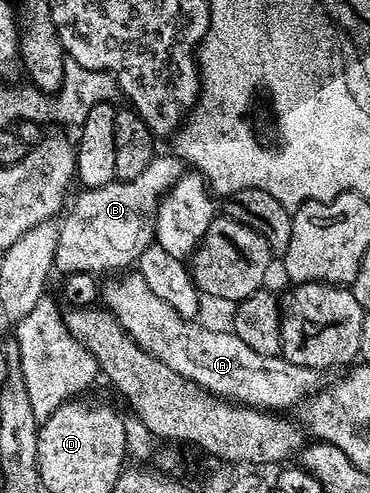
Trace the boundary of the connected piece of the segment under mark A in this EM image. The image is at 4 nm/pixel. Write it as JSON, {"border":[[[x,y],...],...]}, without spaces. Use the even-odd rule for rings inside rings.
{"border":[[[131,271],[123,276],[127,275],[102,286],[102,304],[141,348],[161,359],[177,375],[216,396],[267,411],[287,411],[290,405],[298,406],[320,388],[320,370],[294,365],[281,355],[266,357],[253,351],[234,331],[210,329],[207,325],[198,325],[198,320],[177,315],[169,303],[149,291],[149,283],[145,283],[141,274]]]}

